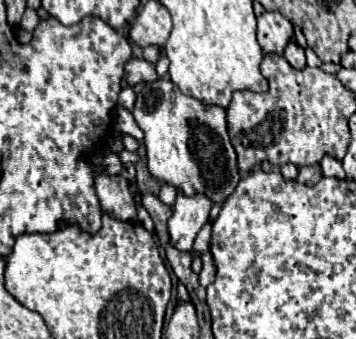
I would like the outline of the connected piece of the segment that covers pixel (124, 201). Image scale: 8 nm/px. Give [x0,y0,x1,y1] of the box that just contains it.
[96,174,136,220]

